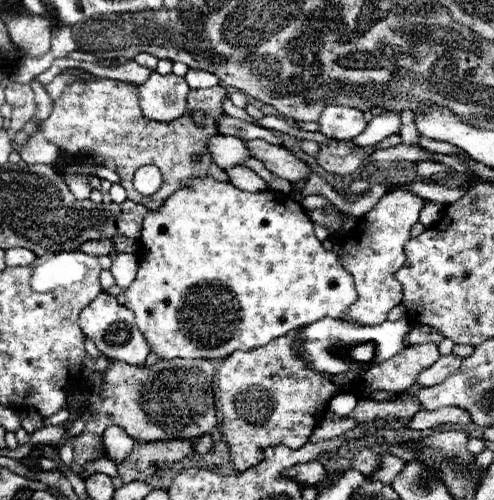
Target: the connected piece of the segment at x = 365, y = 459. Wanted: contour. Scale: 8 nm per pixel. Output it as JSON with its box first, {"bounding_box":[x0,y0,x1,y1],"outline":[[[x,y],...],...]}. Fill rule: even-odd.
{"bounding_box":[352,448,382,476],"outline":[[[364,448],[354,460],[352,460],[352,468],[362,472],[364,476],[372,476],[372,472],[380,466],[380,458],[382,454],[376,454],[372,448]]]}

